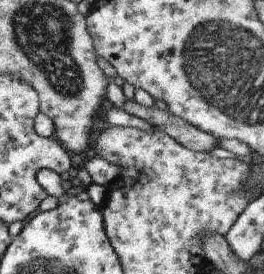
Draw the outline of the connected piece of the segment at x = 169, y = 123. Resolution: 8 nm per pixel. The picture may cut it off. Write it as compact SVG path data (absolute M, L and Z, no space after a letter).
M126 98L124 110L127 114L135 116L141 120L149 122L154 127L159 128L164 134L167 134L172 140L175 140L181 147L193 150L193 152L209 153L215 149L218 144L215 136L195 129L185 120L171 115L168 110L159 110L158 108L146 108Z

